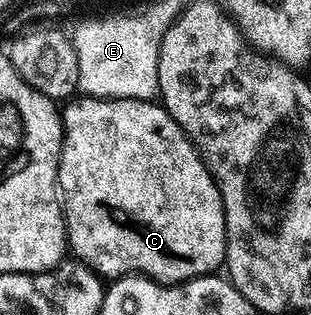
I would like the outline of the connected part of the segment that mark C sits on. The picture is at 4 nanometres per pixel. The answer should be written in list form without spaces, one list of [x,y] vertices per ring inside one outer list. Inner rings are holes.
[[[76,96],[71,99],[63,107],[62,117],[64,120],[64,143],[62,144],[62,152],[60,153],[60,176],[58,179],[58,189],[62,195],[62,205],[64,208],[64,224],[68,227],[68,244],[71,253],[75,255],[79,261],[83,262],[84,265],[89,266],[91,270],[95,270],[100,275],[101,279],[104,280],[115,280],[131,275],[135,272],[137,275],[145,278],[150,278],[154,282],[161,284],[179,284],[181,282],[189,282],[192,278],[207,278],[215,275],[216,270],[225,265],[226,262],[226,216],[224,215],[224,209],[222,208],[222,196],[218,192],[218,188],[214,184],[214,180],[210,176],[210,172],[204,166],[204,161],[201,160],[200,154],[196,150],[195,146],[192,145],[192,141],[188,139],[182,132],[182,128],[179,124],[169,116],[167,110],[164,109],[163,105],[159,101],[146,99],[128,99],[128,98],[91,98],[87,96]]]

